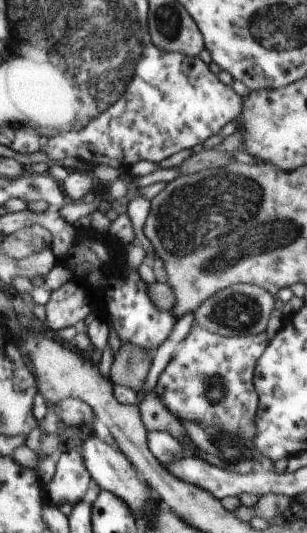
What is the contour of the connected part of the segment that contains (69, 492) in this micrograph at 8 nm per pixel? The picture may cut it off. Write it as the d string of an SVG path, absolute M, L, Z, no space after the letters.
M66 449L61 454L54 454L55 470L45 490L49 505L57 507L64 503L75 506L83 498L89 480L92 478L83 466L80 453Z

